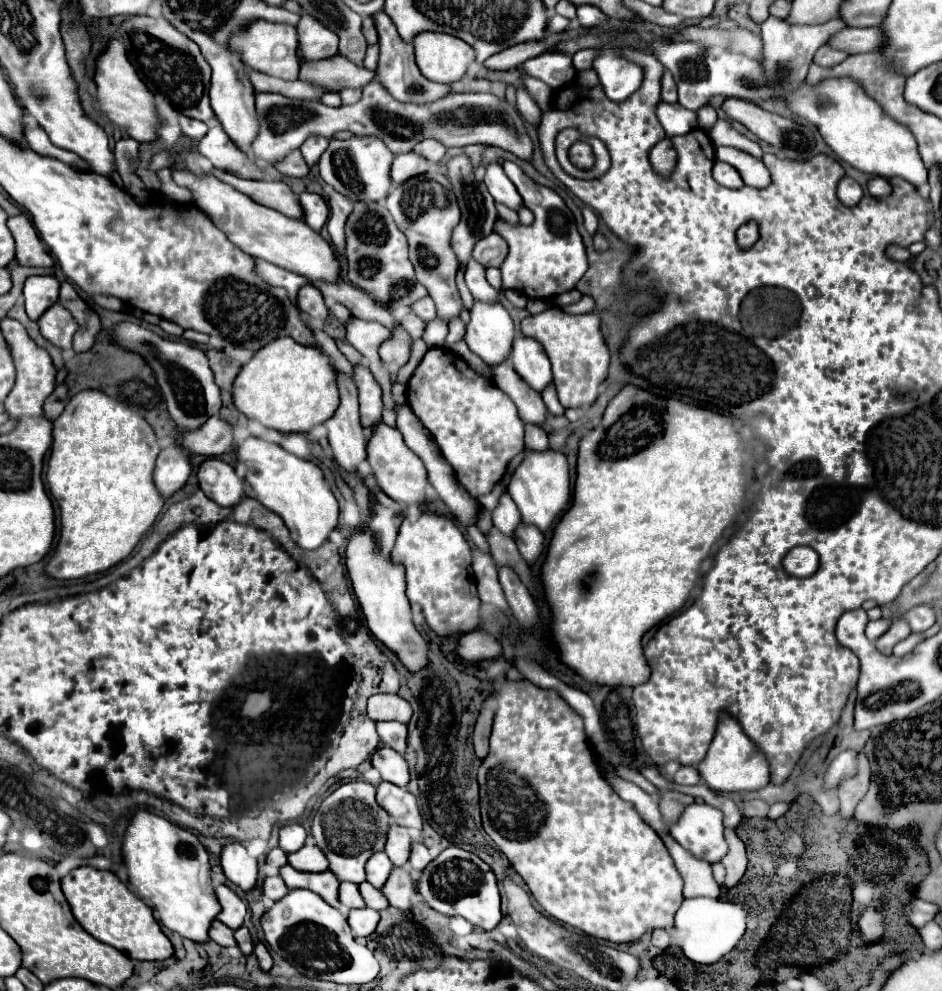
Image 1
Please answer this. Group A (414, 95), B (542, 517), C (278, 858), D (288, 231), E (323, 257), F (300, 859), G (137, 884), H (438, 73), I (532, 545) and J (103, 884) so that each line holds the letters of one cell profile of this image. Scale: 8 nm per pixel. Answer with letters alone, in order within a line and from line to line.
A
B
C
D E
F
G
H
I
J

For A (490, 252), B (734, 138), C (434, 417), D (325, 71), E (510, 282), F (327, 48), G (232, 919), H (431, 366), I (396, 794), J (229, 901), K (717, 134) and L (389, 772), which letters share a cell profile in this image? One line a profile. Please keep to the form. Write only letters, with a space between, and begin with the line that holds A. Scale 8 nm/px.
A
B K
C H
D
E
F
G J
I
L

